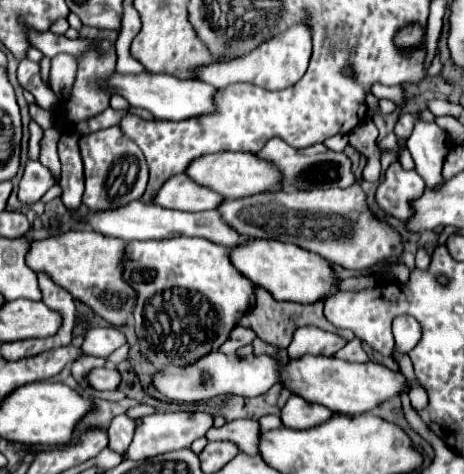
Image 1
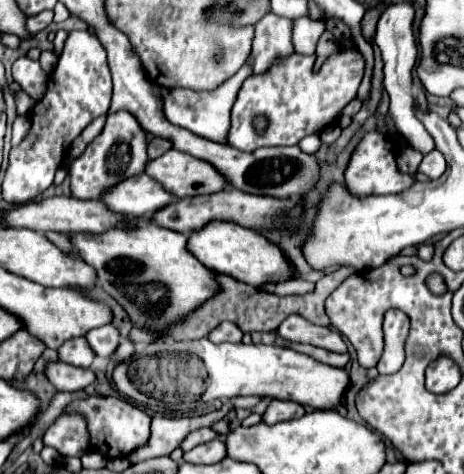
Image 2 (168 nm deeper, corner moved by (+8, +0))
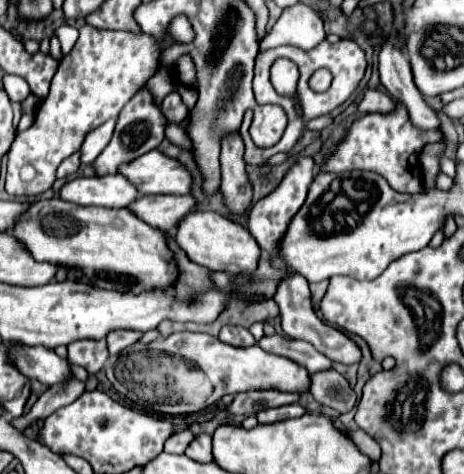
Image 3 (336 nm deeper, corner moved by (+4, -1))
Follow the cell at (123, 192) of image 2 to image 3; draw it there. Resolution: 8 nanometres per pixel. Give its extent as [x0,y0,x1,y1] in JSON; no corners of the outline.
[60,174,138,208]

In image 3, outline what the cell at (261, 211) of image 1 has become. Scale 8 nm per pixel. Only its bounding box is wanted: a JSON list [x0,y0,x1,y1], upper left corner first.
[128,196,194,230]

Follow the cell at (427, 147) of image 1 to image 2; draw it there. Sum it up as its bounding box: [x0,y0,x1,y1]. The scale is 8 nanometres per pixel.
[376,5,434,155]

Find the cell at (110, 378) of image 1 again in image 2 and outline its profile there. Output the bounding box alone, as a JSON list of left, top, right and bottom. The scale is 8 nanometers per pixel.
[46,361,96,391]

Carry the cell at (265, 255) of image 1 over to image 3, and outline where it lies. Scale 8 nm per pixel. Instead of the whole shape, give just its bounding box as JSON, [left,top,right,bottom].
[176,212,260,274]

